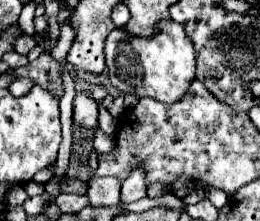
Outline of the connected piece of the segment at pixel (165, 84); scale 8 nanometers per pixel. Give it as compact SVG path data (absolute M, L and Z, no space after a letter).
M160 20L158 32L154 36L132 36L124 28L114 28L106 38L106 66L110 82L122 90L136 96L150 96L154 100L172 104L184 96L188 84L194 80L194 48L186 38L184 28L174 20Z

